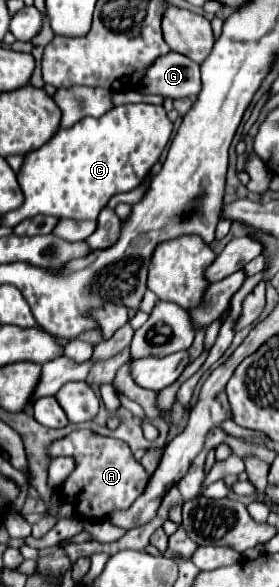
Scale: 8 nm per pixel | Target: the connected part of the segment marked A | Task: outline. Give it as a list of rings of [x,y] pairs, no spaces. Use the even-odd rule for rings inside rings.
[[[78,429],[64,439],[54,441],[54,445],[50,447],[50,455],[70,455],[76,459],[76,469],[62,485],[60,497],[62,501],[72,503],[76,507],[76,515],[82,519],[84,515],[88,519],[104,519],[114,509],[128,509],[132,501],[144,491],[150,479],[150,475],[144,473],[142,465],[134,459],[130,447],[124,441],[98,435],[90,429]]]

